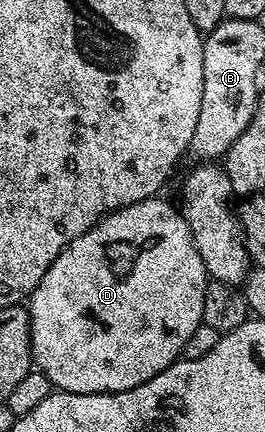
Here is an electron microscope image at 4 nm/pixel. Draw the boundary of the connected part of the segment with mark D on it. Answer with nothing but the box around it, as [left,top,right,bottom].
[29,197,209,395]

